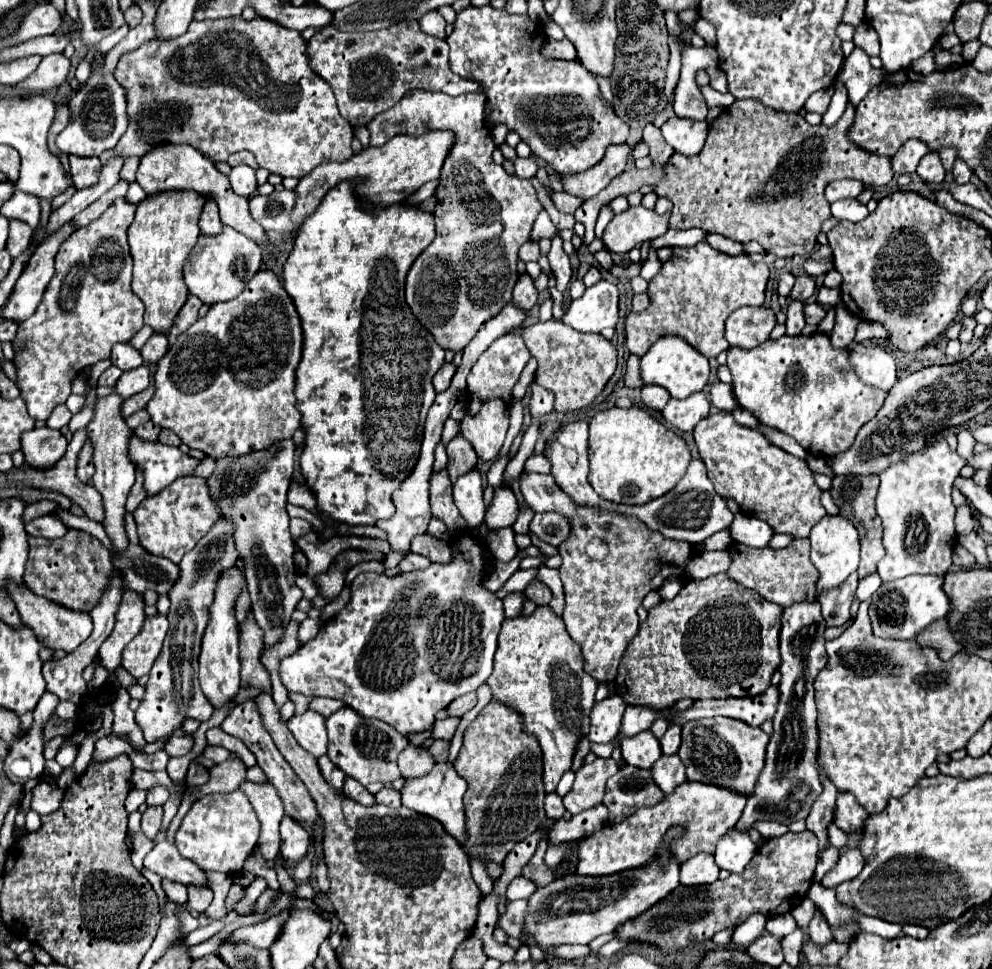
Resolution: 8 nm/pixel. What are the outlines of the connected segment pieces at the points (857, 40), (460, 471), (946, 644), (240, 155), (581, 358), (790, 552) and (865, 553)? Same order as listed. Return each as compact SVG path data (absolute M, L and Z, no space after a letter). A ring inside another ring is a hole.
M862 24L860 28L856 28L852 42L854 42L856 48L864 50L868 56L878 56L880 54L878 36L876 36L876 32L872 32L872 28L868 28L868 24Z
M456 436L448 444L446 452L448 452L448 476L450 476L452 484L460 476L464 476L466 472L472 472L476 468L478 456L476 456L476 452L472 452L472 446L462 436Z
M946 618L936 620L934 624L930 624L928 628L924 628L920 634L916 634L914 638L920 646L928 646L934 648L940 656L940 660L950 660L956 652L960 652L960 644L956 644L954 636L948 632L948 624Z
M236 152L236 154L232 154L230 158L228 158L228 164L234 168L234 166L238 166L238 164L246 164L246 166L250 166L250 168L258 168L258 164L256 164L256 158L250 154L250 152Z
M558 320L536 322L528 328L522 326L512 332L522 332L528 350L538 360L534 382L544 386L556 396L554 410L558 412L580 410L592 404L594 398L604 390L606 382L616 372L618 352L612 346L612 342L606 340L602 334L580 334Z
M808 538L804 540L792 540L782 550L772 548L748 548L744 544L732 544L730 548L732 564L728 570L728 576L742 584L744 588L754 590L764 600L774 602L782 608L788 608L796 602L814 602L816 600L816 580L818 570L810 560L810 544Z
M836 476L832 482L832 498L834 502L842 508L842 516L852 520L856 524L856 530L860 534L860 566L858 566L858 576L864 578L872 572L876 572L876 564L884 556L884 546L882 546L882 524L880 516L874 510L874 498L878 492L878 476Z

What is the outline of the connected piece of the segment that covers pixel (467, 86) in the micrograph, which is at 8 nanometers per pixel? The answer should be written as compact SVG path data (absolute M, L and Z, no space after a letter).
M406 20L398 22L386 30L378 32L338 32L332 26L322 28L318 34L314 34L308 40L308 54L312 70L318 72L334 90L334 96L338 100L338 110L352 126L356 124L368 124L376 114L392 108L408 90L428 90L428 92L444 92L448 96L458 96L466 92L482 92L480 84L474 80L466 80L456 76L450 70L448 64L448 44L442 38L430 36L420 30L418 20Z

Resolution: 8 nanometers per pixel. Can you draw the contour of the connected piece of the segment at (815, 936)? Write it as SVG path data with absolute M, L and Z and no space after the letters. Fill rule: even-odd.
M818 908L814 910L812 920L808 922L808 934L810 934L810 938L812 938L816 944L826 944L826 942L834 940L834 938L832 938L832 932L830 932L830 926L828 926L824 914L822 914Z

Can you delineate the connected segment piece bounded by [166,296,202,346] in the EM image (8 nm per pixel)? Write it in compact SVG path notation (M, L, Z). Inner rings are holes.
M188 296L188 300L186 300L186 304L182 306L182 310L178 312L178 316L174 318L174 324L172 324L172 328L168 330L168 346L172 346L174 342L176 342L176 338L182 334L182 332L186 332L196 320L198 320L198 308L200 308L202 304L200 304L200 300L196 300L196 296Z

